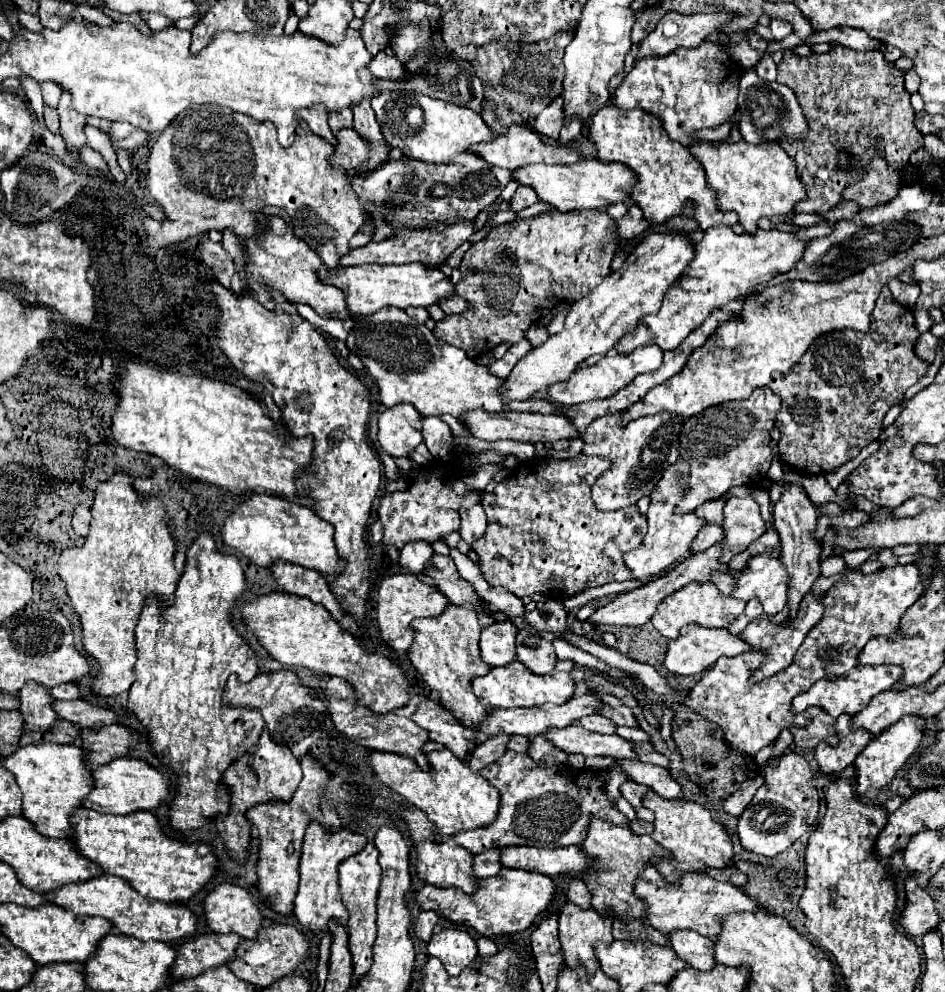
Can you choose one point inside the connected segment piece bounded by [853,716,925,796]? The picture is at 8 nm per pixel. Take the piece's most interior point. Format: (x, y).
(876, 766)

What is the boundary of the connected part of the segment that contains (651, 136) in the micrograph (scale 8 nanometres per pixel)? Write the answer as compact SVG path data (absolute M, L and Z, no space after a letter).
M609 104L599 108L589 130L601 162L621 162L631 168L631 172L635 172L639 184L635 184L629 198L643 210L647 222L663 224L673 216L681 216L689 200L695 204L695 210L689 214L689 218L699 222L699 230L721 224L723 212L715 204L715 192L707 188L703 166L683 144L673 142L667 132L663 132L661 122L655 116L639 110L619 110Z

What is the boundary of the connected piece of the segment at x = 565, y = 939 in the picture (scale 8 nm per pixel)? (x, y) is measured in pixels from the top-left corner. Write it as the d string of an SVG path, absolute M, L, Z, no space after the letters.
M567 902L559 912L559 940L561 940L561 952L565 958L565 964L575 968L577 964L583 964L583 950L591 950L593 954L587 954L585 968L587 972L595 972L599 968L599 962L595 958L593 942L605 942L611 944L611 924L613 916L597 914L593 908L583 910L571 902Z

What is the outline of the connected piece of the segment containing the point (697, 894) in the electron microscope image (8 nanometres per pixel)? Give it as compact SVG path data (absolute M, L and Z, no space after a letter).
M651 864L645 868L641 878L635 882L635 894L643 900L647 910L647 924L655 930L669 934L673 930L695 930L701 936L715 938L721 932L721 916L729 912L755 912L759 904L749 900L741 888L717 882L705 872L687 872L681 876L681 882L667 882Z

